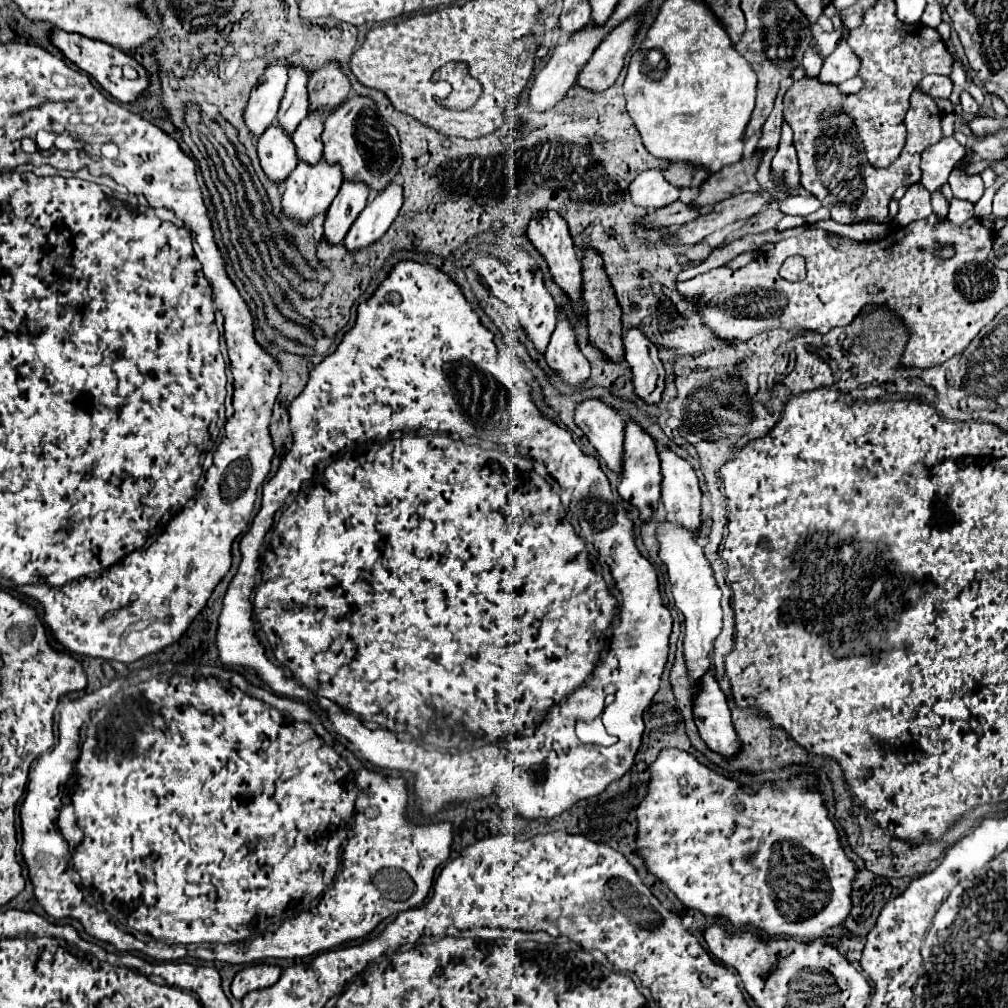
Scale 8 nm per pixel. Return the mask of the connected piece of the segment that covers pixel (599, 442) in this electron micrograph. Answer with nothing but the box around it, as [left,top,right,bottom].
[575,398,623,472]

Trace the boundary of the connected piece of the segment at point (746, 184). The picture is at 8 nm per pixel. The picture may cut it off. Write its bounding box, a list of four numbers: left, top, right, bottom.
[693,150,763,206]

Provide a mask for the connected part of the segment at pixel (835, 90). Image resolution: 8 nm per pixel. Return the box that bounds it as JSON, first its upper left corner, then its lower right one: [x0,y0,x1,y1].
[785,78,941,224]

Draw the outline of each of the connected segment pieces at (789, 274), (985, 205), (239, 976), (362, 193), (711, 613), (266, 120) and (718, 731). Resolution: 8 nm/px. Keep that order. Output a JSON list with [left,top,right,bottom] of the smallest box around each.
[[781,258,805,280],[974,181,1002,218],[231,964,281,998],[325,182,371,244],[657,520,721,686],[245,60,291,138],[693,672,741,758]]

